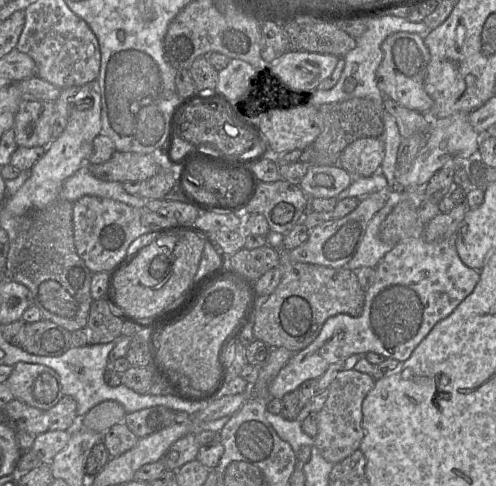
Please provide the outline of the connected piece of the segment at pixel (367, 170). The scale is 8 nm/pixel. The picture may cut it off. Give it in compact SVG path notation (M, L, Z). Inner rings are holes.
M364 137L349 144L339 158L339 166L352 177L370 177L380 171L384 159L381 137Z

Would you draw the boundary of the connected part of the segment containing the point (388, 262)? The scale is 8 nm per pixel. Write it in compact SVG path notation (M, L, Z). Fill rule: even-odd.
M455 234L441 242L426 242L422 236L413 236L394 246L375 267L373 285L365 290L365 304L359 317L337 314L323 325L318 337L304 350L294 353L268 387L270 398L282 397L300 387L305 381L319 379L331 364L345 360L353 354L378 353L399 362L406 361L414 349L442 319L449 316L457 306L472 293L480 272L467 267L460 259L455 244Z

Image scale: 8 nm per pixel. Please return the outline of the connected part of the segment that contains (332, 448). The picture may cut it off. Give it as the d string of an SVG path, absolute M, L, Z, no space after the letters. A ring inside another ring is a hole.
M351 369L338 372L329 385L329 396L318 413L318 432L313 438L326 461L337 464L360 448L364 437L362 403L375 382L372 375Z

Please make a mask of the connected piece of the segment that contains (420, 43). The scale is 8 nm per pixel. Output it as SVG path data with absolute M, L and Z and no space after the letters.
M395 32L383 41L381 48L383 59L376 73L376 82L384 97L389 97L406 108L429 114L434 101L424 89L430 53L423 36L417 33Z

